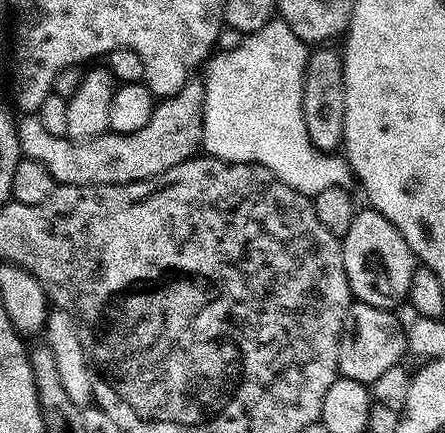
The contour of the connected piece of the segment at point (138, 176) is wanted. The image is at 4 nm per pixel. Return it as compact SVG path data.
M192 80L186 82L179 94L156 105L145 128L128 134L108 132L84 142L53 136L53 132L41 125L38 114L25 114L17 122L19 152L22 157L49 168L49 176L60 186L124 186L126 182L156 178L187 158L196 157L203 140L204 104L202 81Z

